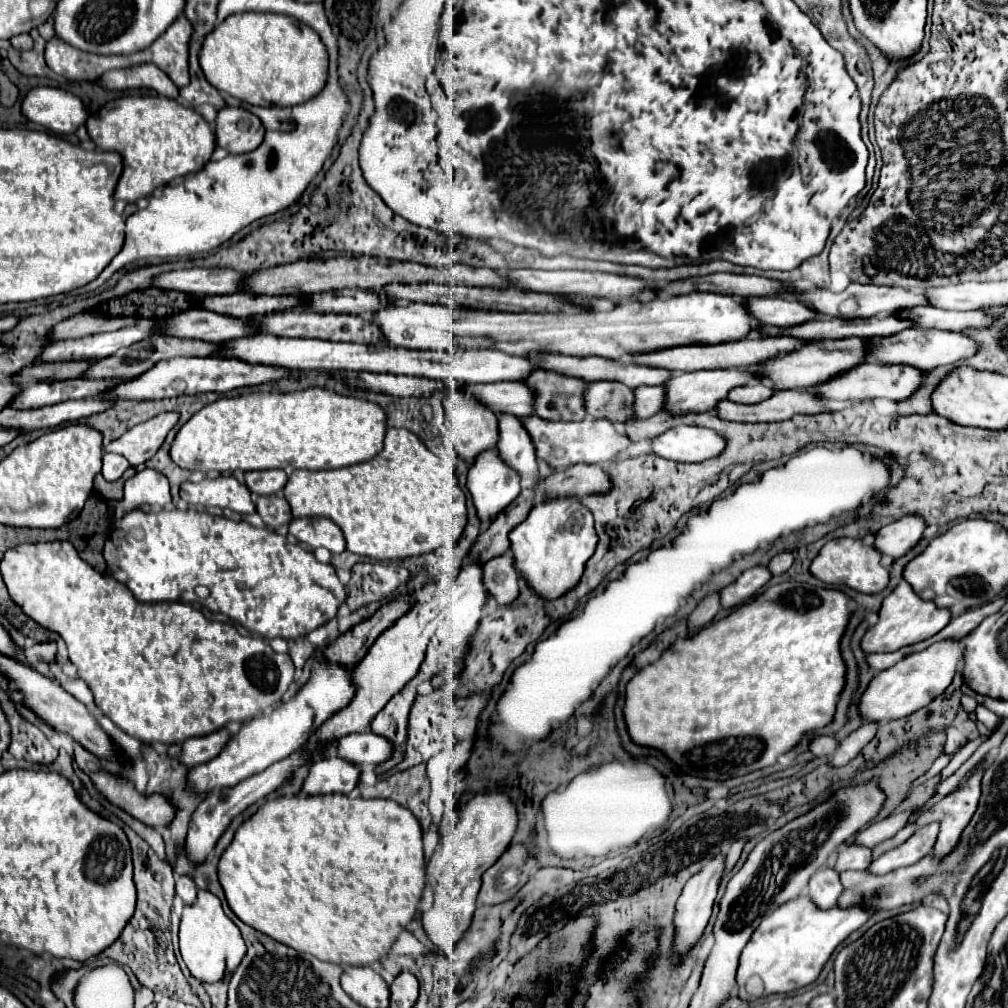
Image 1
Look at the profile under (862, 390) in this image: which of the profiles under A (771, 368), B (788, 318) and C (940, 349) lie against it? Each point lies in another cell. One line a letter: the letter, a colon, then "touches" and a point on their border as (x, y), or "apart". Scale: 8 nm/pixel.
A: touches (843, 374)
B: apart
C: touches (898, 362)

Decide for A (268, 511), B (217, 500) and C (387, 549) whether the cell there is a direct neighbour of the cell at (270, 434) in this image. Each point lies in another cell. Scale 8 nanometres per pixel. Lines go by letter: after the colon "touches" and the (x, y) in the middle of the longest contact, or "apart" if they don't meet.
A: apart
B: touches (223, 473)
C: touches (366, 460)

